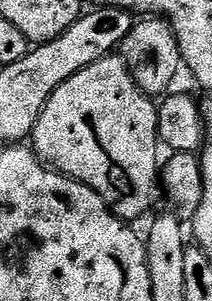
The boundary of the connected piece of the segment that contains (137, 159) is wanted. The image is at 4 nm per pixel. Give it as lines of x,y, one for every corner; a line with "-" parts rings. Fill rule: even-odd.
111,59
99,60
62,82
44,104
30,137
31,147
45,165
93,188
104,199
115,215
125,222
133,222
152,204
152,195
158,192
158,164
156,168
157,105
132,81
123,62
111,64

